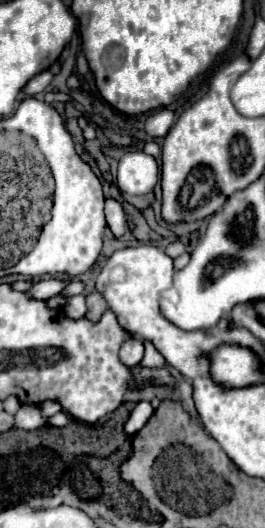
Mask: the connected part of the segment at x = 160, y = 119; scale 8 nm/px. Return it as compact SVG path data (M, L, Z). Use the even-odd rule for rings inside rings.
M162 108L162 110L156 110L154 114L148 116L148 120L146 120L146 132L152 138L164 138L168 134L168 130L172 128L172 124L174 124L172 110Z

